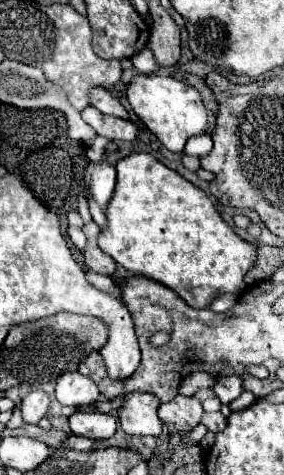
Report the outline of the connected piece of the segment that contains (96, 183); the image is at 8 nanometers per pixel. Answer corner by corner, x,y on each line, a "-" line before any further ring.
97,163
91,173
89,191
101,211
105,211
115,191
115,167
109,163

